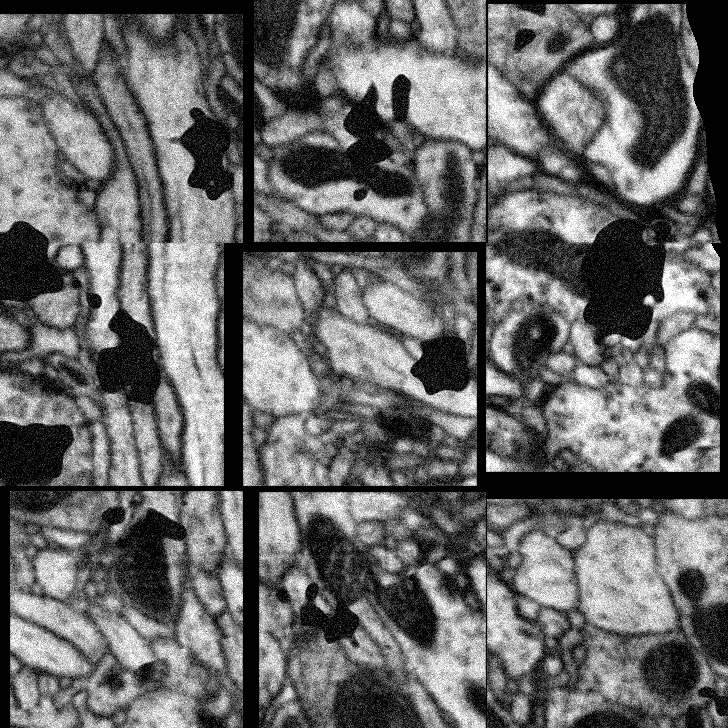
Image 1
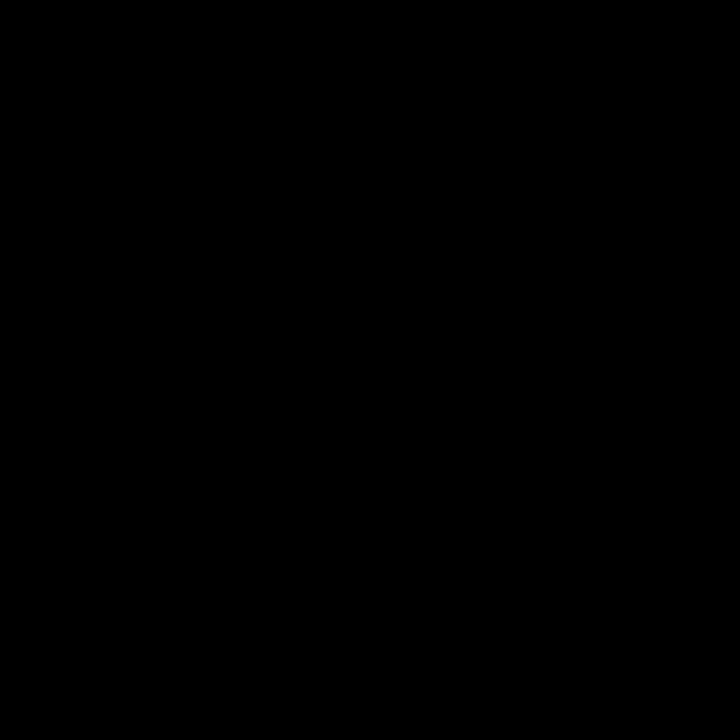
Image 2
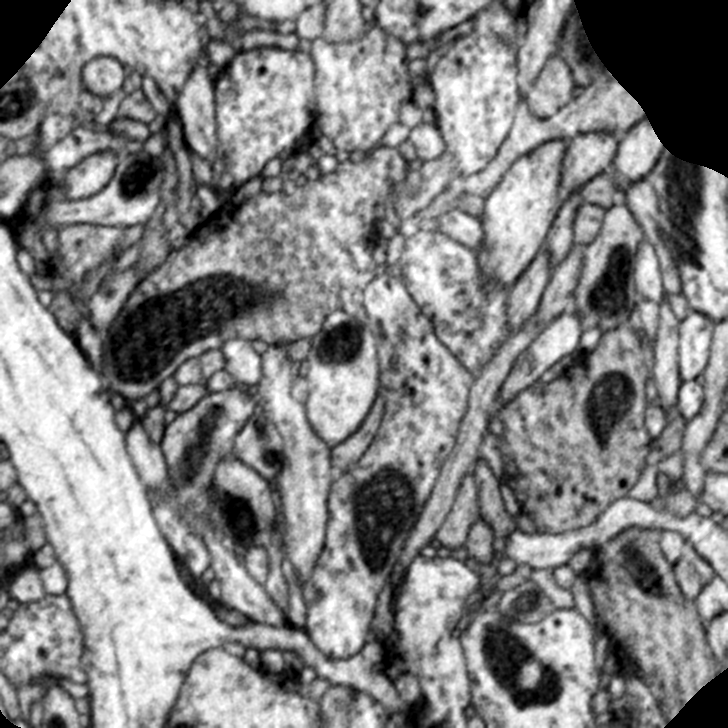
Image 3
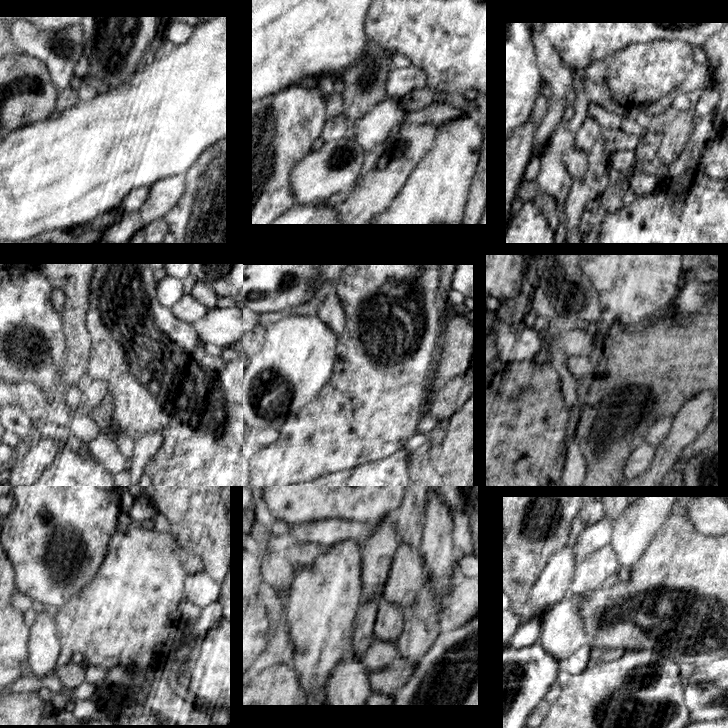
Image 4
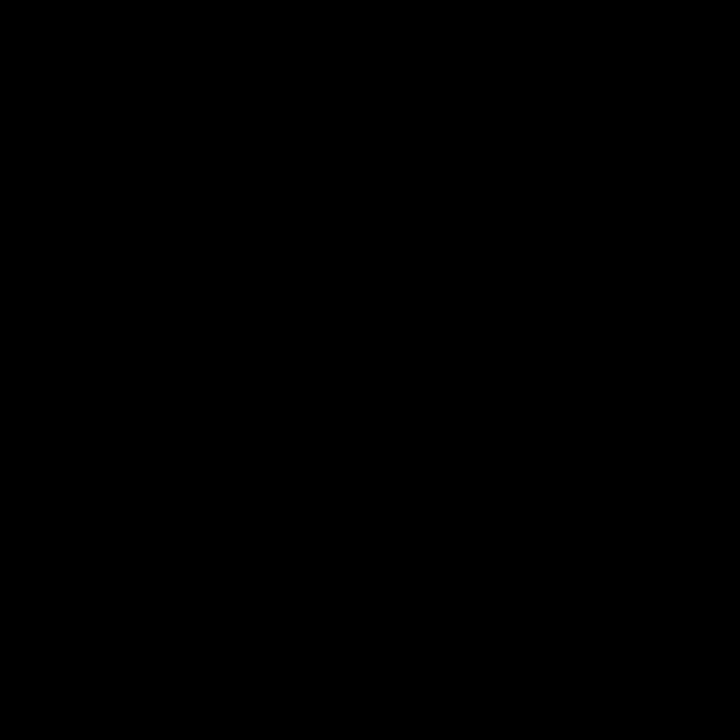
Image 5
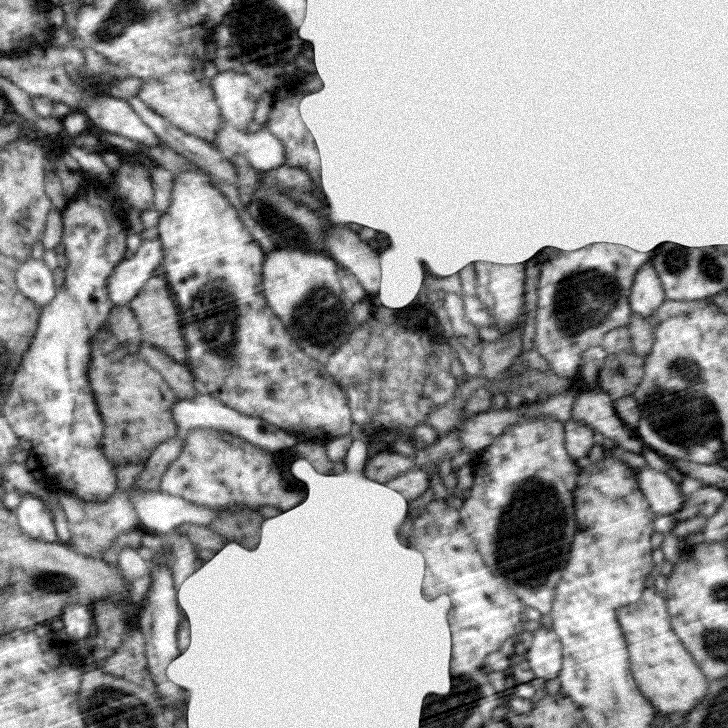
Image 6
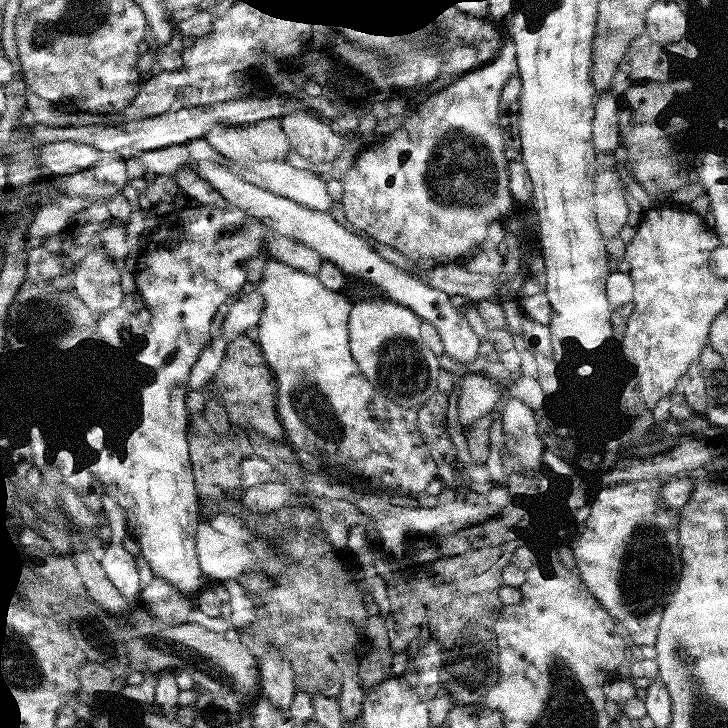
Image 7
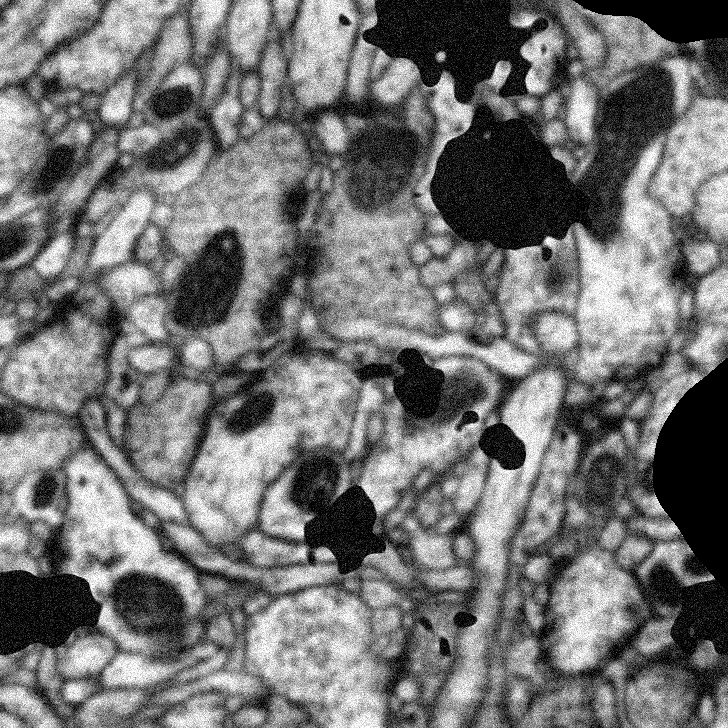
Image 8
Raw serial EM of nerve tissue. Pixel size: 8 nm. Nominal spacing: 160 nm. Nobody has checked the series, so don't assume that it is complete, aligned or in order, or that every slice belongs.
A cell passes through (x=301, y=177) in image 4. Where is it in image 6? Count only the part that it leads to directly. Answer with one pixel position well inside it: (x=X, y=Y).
(x=266, y=152)

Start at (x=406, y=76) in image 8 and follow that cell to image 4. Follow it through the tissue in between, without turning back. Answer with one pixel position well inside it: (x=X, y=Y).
(x=267, y=700)

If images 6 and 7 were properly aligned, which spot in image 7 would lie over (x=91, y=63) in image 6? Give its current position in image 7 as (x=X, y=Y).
(x=175, y=118)

